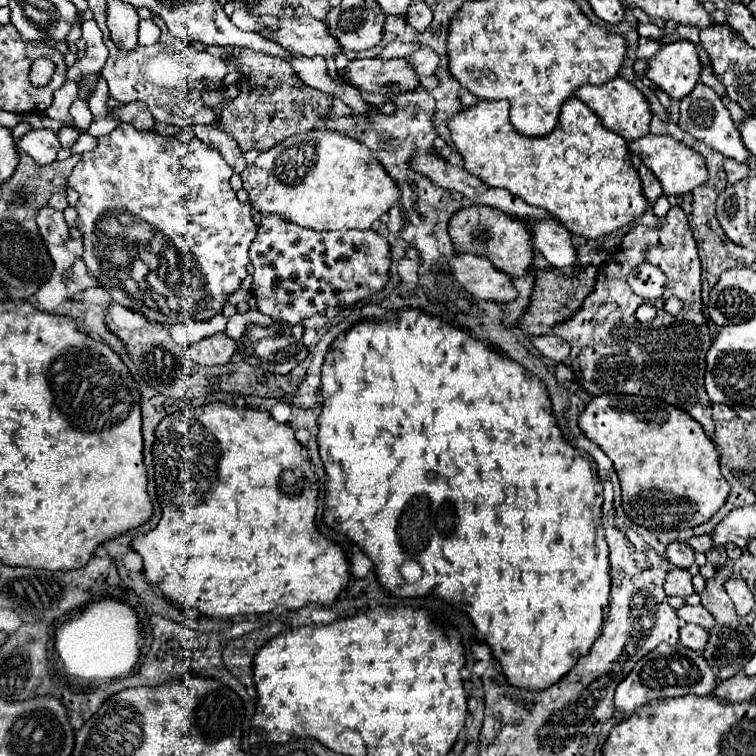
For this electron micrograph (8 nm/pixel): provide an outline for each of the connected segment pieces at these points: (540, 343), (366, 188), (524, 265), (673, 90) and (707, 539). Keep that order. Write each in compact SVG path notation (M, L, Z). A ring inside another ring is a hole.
M556 335L532 337L530 341L532 341L532 345L534 345L544 357L548 357L548 359L552 359L552 361L562 363L562 361L566 361L568 355L570 355L568 343L566 343L564 339L560 339L560 337L556 337Z
M324 129L298 133L284 139L282 143L276 143L270 151L264 151L254 163L248 163L240 177L244 181L244 189L248 191L250 205L256 213L276 213L282 219L288 219L312 231L366 231L372 227L374 221L380 219L382 213L386 213L400 199L398 185L390 179L390 175L384 171L380 161L366 145L350 139L348 135Z
M486 205L464 207L450 217L448 233L456 251L486 257L498 271L504 271L508 277L522 277L530 269L534 257L530 233L522 221L508 217L500 209L492 209Z
M672 41L660 47L660 51L648 59L648 71L644 73L654 85L658 85L670 99L684 99L700 79L700 59L696 45L690 41Z
M698 535L698 537L690 537L690 539L688 539L688 545L690 545L694 551L706 553L706 551L712 547L712 537L710 537L710 535Z

